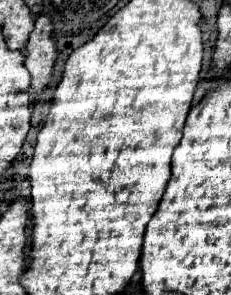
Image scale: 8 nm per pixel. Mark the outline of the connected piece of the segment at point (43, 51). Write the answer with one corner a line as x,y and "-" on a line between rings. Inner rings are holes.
37,16
25,54
25,68
31,74
31,102
41,100
41,92
49,86
57,48
53,38
53,24
49,16

